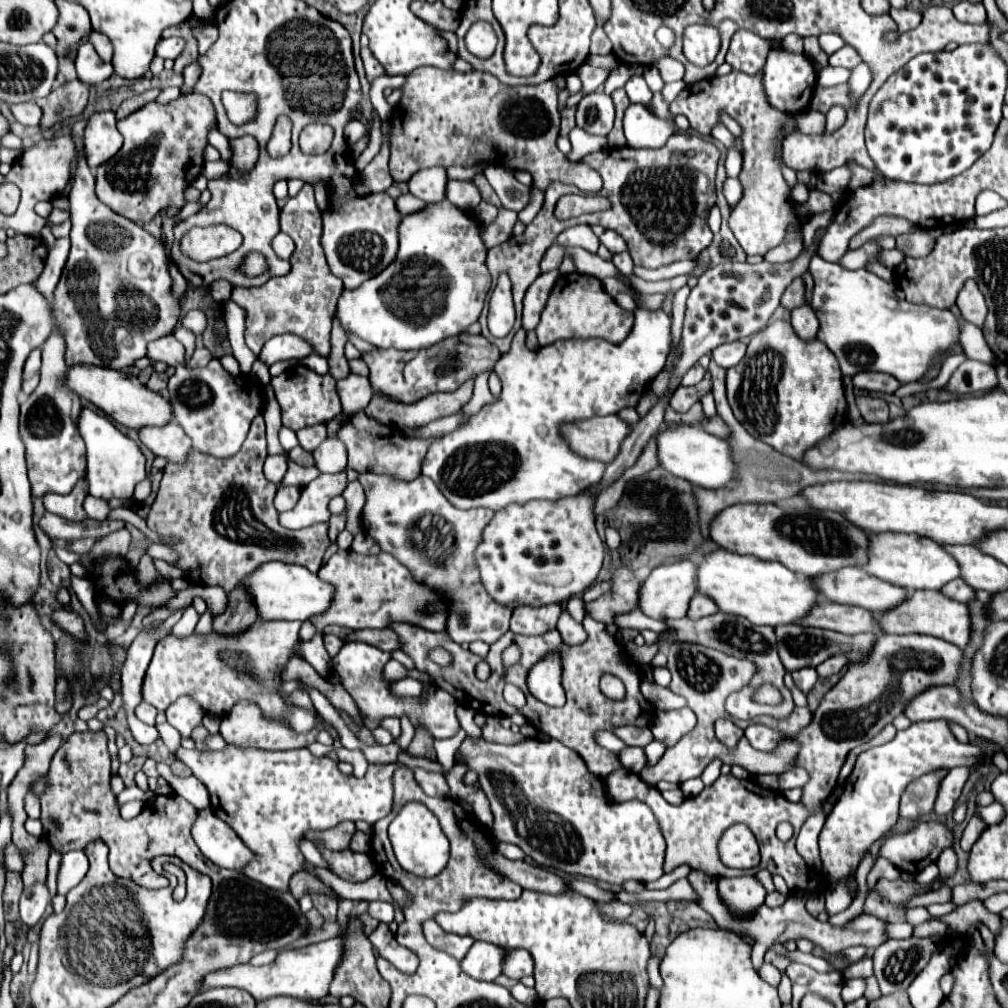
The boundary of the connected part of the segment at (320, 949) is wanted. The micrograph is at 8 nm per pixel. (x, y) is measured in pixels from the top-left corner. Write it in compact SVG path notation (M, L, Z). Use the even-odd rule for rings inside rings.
M333 937L307 947L281 951L277 959L265 967L253 967L247 963L247 965L223 969L219 973L209 973L205 977L205 989L207 987L239 987L249 991L259 1001L275 995L291 995L307 1001L319 1001L329 995L329 985L343 957L345 957L345 937Z

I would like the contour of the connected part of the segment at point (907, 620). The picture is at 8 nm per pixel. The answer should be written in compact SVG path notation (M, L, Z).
M915 591L911 601L905 601L905 605L899 605L899 609L891 609L891 613L883 613L883 625L887 625L887 633L931 635L943 641L951 641L959 649L965 649L971 641L969 605L949 599L939 591Z

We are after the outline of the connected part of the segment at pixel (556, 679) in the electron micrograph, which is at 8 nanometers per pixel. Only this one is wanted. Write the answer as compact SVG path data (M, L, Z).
M553 651L551 655L541 659L529 671L529 675L527 675L529 693L535 699L539 699L551 707L563 707L565 705L565 691L561 685L561 675L563 675L563 667L561 667L559 653Z

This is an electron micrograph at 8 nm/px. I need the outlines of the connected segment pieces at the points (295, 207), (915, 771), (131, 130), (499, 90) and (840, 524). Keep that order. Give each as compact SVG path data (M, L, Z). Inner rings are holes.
M303 185L301 191L281 209L281 231L291 235L295 251L291 255L291 271L275 277L261 287L233 289L231 299L247 311L245 341L253 353L259 353L263 343L275 335L297 335L313 347L313 353L327 357L331 351L331 323L337 299L343 293L343 283L327 265L321 247L321 211L313 197L313 187Z
M943 719L911 723L909 729L897 731L893 741L863 751L857 757L855 769L845 781L843 795L827 815L825 827L819 835L823 873L827 875L827 879L835 883L857 871L861 859L869 853L871 845L885 837L897 823L899 799L913 779L945 767L951 769L959 765L975 765L981 755L981 747L973 743L959 743L951 733L949 723Z
M201 93L183 95L169 105L149 103L141 111L117 121L125 143L119 155L97 167L97 199L117 215L145 225L161 209L185 205L183 189L201 173L207 131L215 125L215 109Z
M419 67L415 71L411 71L407 75L407 83L403 87L403 97L399 101L399 105L393 109L391 115L391 159L389 159L389 169L391 169L391 177L395 181L409 181L417 171L427 169L427 167L453 167L453 165L461 165L461 167L469 167L469 165L477 165L477 163L491 163L491 165L499 165L499 167L507 167L507 169L525 169L533 175L533 185L541 191L545 191L551 183L561 181L561 183L569 183L575 185L577 189L581 189L583 193L597 193L603 185L600 175L587 164L580 162L567 161L567 157L557 149L555 141L559 135L559 105L557 105L557 97L559 97L559 87L557 81L545 81L543 85L535 85L535 87L507 87L503 83L499 83L497 77L493 77L491 73L483 73L483 71L469 71L469 73L459 73L459 71L443 71L437 67Z
M775 503L733 505L715 517L711 537L727 551L779 561L807 577L821 577L843 567L863 567L869 561L869 533L835 511L781 509Z

